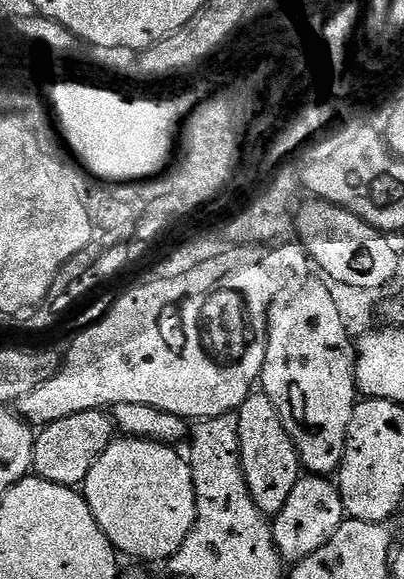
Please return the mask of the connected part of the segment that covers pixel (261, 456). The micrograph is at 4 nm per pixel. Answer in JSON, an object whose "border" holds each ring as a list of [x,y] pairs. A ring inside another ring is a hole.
{"border":[[[254,391],[236,410],[239,423],[239,443],[241,444],[241,466],[247,479],[247,487],[255,503],[266,515],[275,515],[287,503],[287,495],[303,475],[301,457],[297,454],[297,444],[291,439],[275,403],[264,391]]]}

